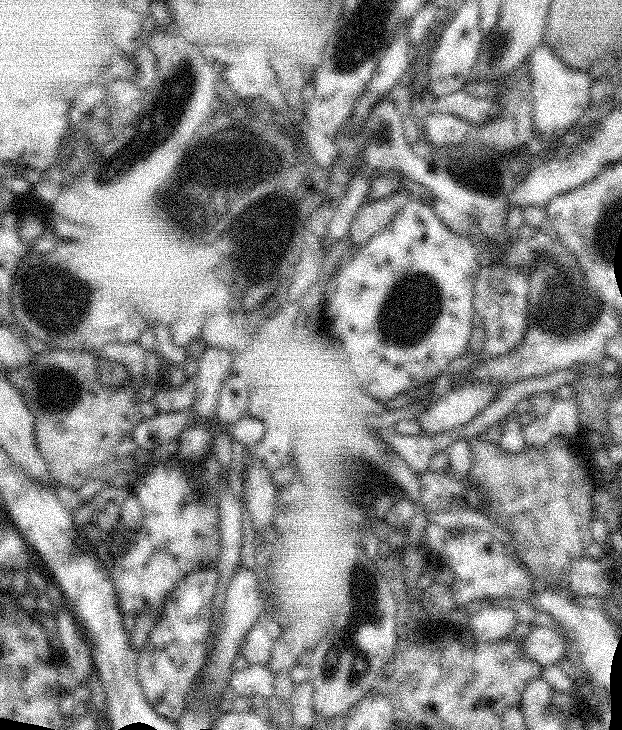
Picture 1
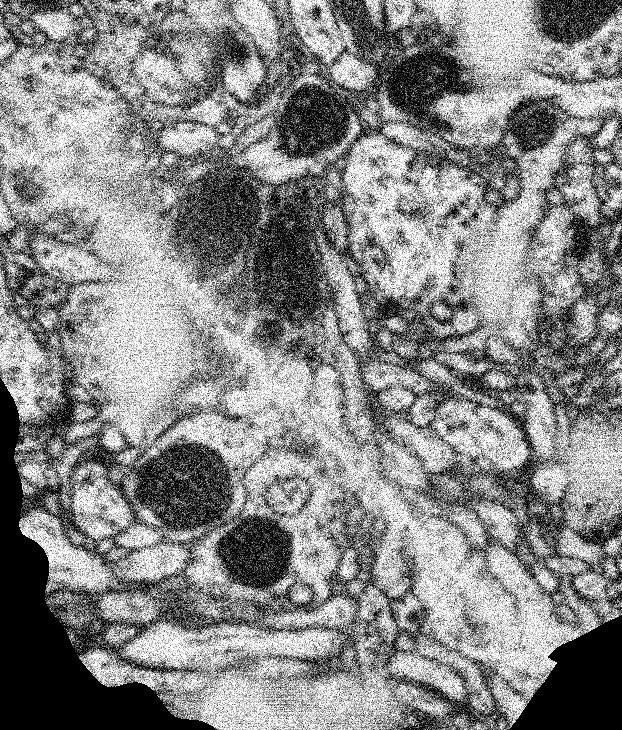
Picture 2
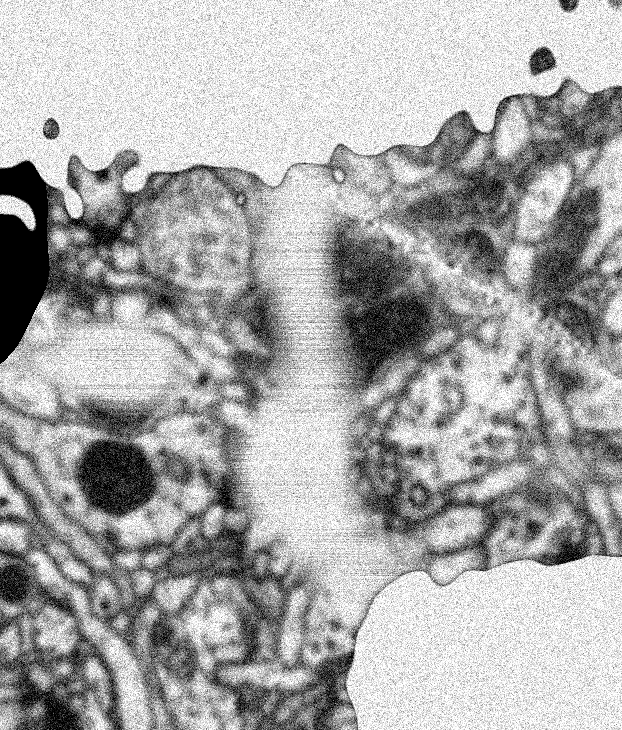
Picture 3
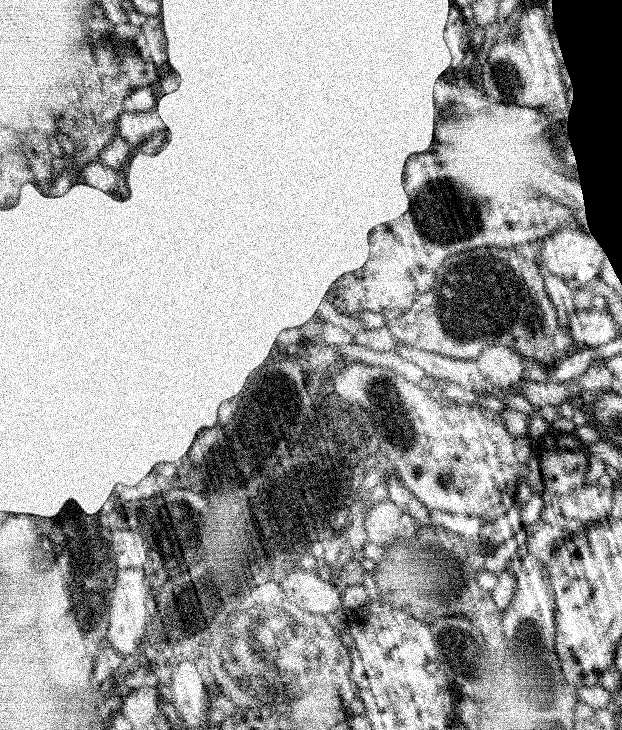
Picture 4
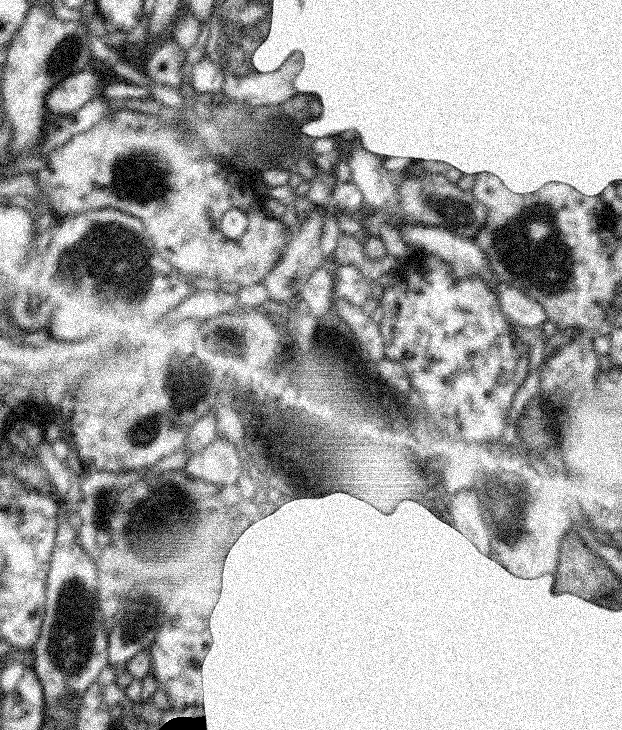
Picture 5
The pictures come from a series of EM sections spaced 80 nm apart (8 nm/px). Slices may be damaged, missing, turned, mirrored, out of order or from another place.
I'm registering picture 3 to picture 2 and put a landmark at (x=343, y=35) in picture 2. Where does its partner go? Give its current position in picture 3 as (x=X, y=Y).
(x=552, y=228)

